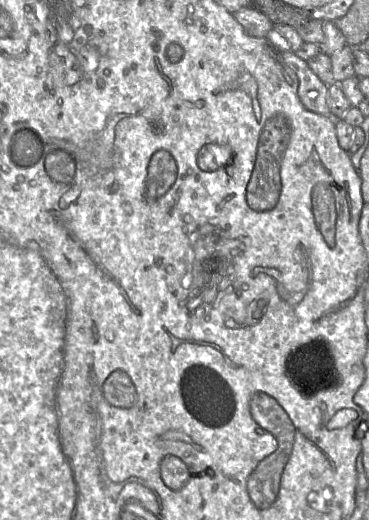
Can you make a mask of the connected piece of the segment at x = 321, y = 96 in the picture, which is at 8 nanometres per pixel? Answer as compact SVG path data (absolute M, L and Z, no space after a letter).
M284 51L280 52L280 55L298 77L298 96L304 107L309 111L329 116L328 85L311 70L306 60L299 58L294 52Z

